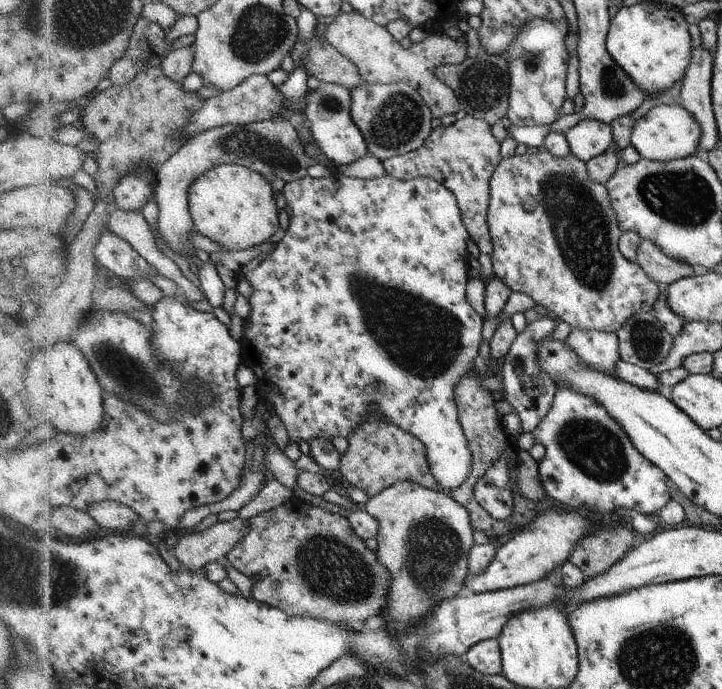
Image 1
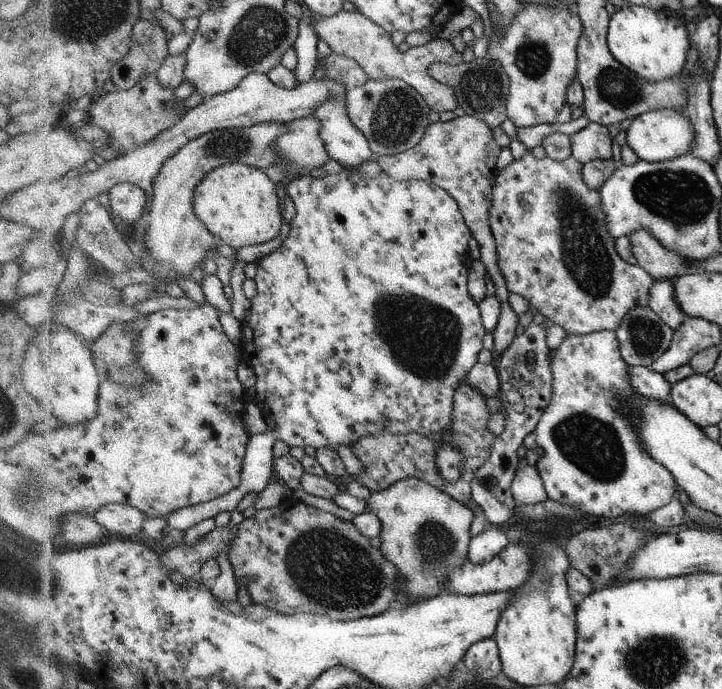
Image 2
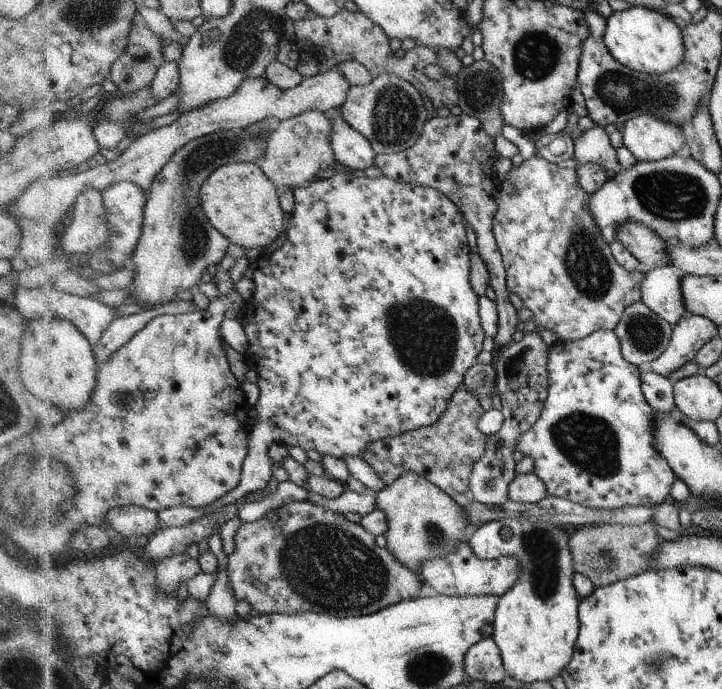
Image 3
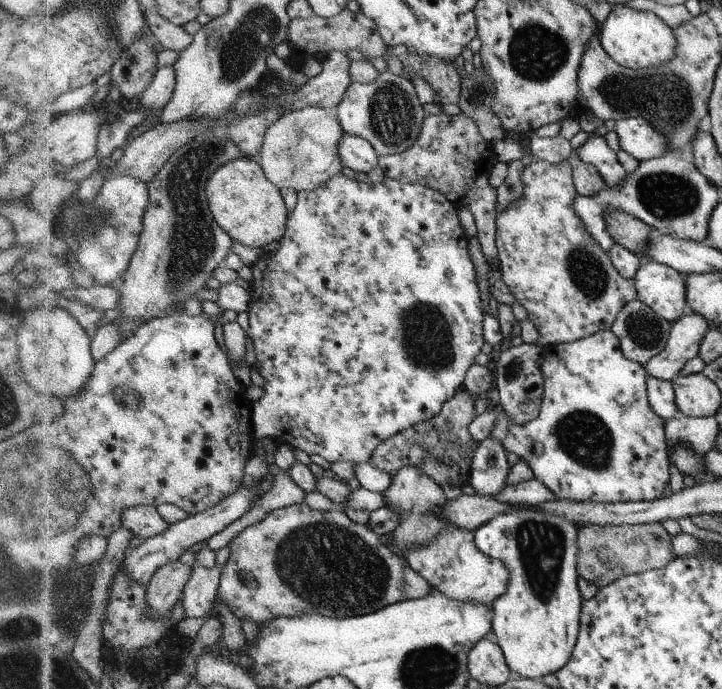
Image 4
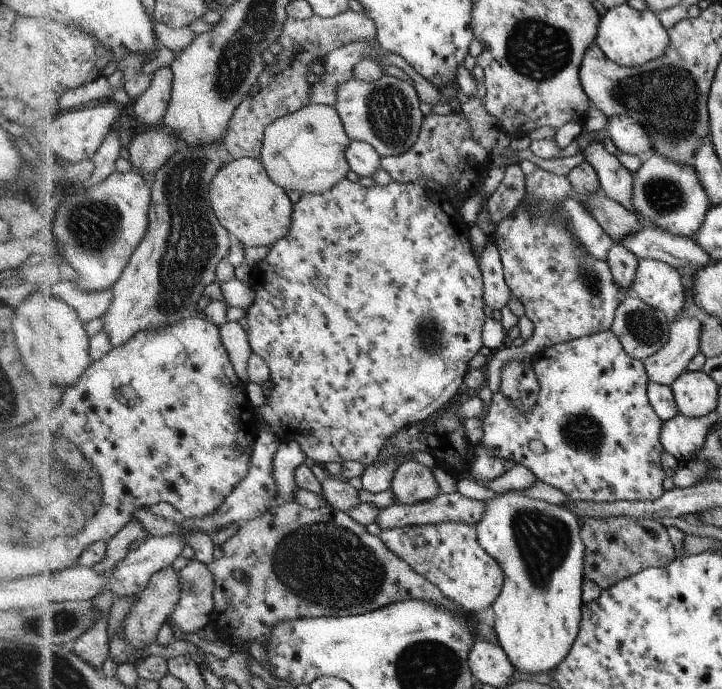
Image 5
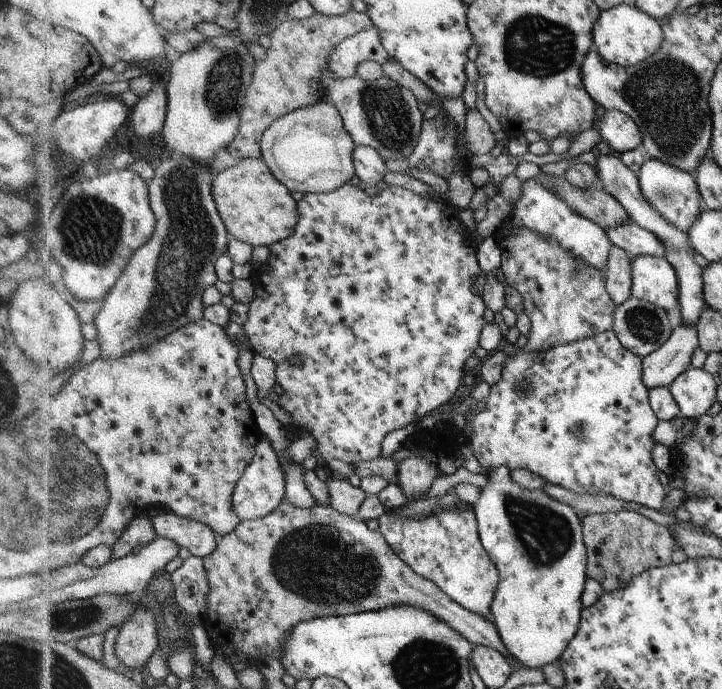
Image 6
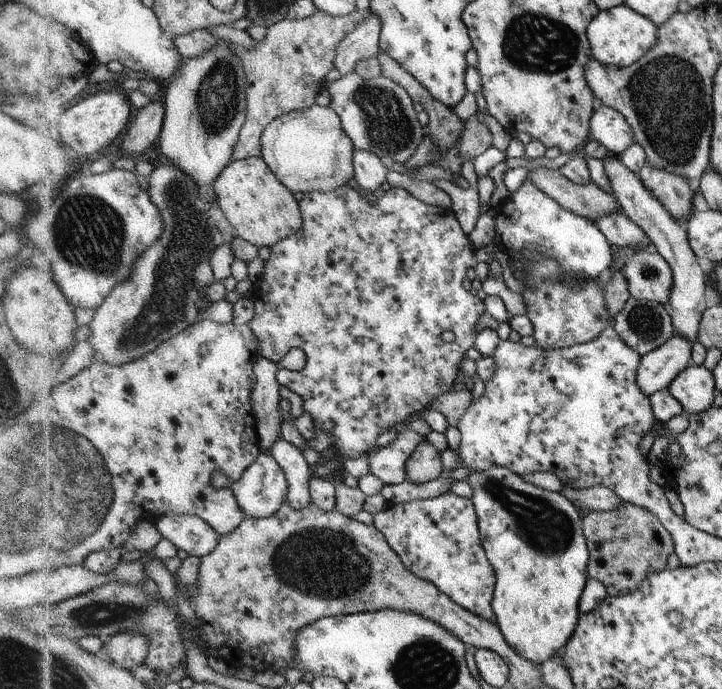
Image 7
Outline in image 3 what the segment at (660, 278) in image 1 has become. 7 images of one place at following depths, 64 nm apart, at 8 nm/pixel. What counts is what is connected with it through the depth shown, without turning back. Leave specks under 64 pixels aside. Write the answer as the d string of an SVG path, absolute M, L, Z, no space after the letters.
M637 216L618 226L616 240L620 240L622 246L639 261L644 270L670 265L665 242Z

